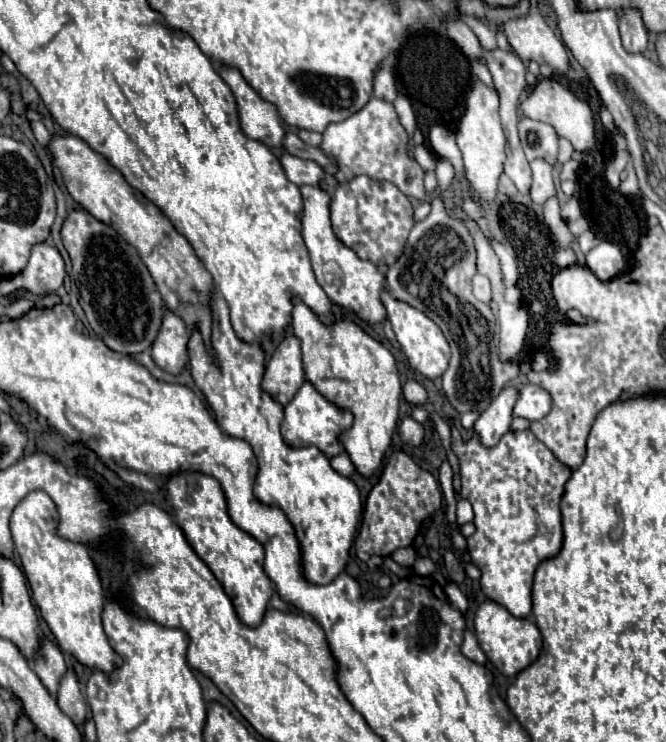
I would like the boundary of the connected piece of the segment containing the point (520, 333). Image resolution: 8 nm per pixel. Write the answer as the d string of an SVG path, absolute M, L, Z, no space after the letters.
M500 304L498 322L500 322L500 360L506 362L514 358L526 342L528 334L528 312L520 304Z

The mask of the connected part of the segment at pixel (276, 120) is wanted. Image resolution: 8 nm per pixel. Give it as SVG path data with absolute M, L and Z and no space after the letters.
M218 64L218 74L222 80L230 86L236 106L238 106L238 118L242 132L258 142L264 142L266 146L280 148L282 146L282 120L276 112L276 108L262 100L242 78L242 74L236 68L228 68L224 64Z

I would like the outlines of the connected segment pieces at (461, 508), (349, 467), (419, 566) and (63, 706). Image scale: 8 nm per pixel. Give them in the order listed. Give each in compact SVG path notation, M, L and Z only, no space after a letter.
M460 500L458 502L458 526L462 526L462 524L466 524L466 522L472 522L472 518L474 518L474 512L472 512L472 506L470 506L470 502L468 500Z
M346 452L334 456L334 458L330 460L330 464L332 464L332 468L334 468L338 474L342 474L342 476L350 476L350 474L354 472L354 464L352 464L352 460L350 460L350 456L348 456Z
M416 558L416 562L414 562L414 570L416 570L416 574L420 574L420 576L428 576L428 574L432 574L434 570L436 570L436 566L434 566L434 562L430 560L430 558Z
M66 670L66 674L62 676L60 690L58 690L58 706L76 726L84 724L84 720L86 720L86 698L80 690L78 676L74 670Z

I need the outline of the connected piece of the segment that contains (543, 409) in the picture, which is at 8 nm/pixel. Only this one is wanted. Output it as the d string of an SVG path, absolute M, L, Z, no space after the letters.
M534 384L518 388L518 398L514 404L514 418L540 420L550 412L550 394Z

